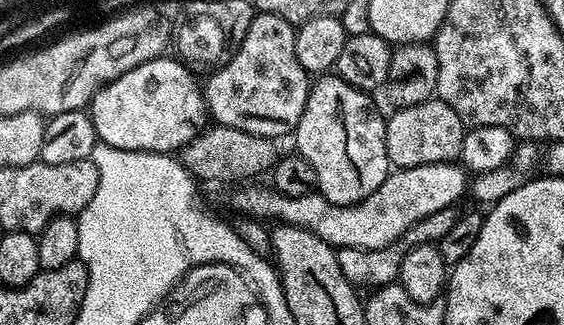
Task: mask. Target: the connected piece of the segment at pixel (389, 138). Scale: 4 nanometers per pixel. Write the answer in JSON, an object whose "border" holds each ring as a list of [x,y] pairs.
{"border":[[[432,98],[408,108],[396,107],[392,116],[386,117],[385,150],[387,159],[396,169],[425,166],[426,164],[449,164],[459,160],[465,125],[462,118],[444,100]]]}

